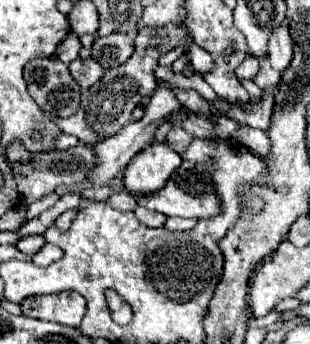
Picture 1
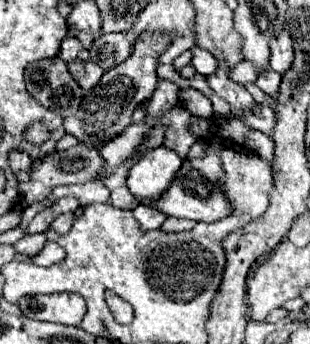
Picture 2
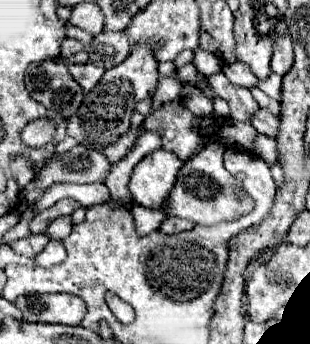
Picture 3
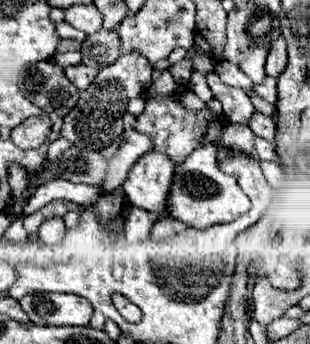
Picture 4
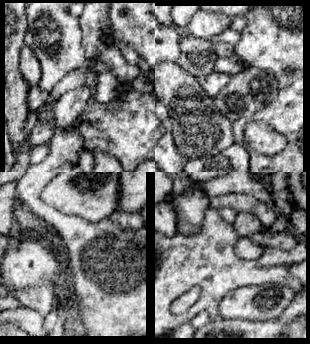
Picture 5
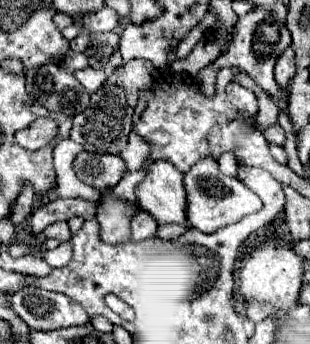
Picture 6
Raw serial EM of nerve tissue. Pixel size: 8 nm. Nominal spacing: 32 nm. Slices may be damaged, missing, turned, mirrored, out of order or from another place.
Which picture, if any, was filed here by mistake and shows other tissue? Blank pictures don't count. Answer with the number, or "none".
none

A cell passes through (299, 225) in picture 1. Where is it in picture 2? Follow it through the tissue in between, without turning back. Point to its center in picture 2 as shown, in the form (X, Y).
(303, 230)

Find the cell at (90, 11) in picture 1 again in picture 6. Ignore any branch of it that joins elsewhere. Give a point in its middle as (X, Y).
(104, 20)

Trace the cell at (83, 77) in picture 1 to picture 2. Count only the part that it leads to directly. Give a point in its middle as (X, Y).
(87, 74)

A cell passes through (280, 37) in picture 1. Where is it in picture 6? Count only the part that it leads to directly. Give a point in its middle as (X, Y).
(284, 70)

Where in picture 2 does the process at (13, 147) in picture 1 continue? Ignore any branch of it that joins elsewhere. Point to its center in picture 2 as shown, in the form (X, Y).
(19, 160)

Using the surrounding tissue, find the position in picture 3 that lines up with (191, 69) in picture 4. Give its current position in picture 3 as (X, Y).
(198, 69)

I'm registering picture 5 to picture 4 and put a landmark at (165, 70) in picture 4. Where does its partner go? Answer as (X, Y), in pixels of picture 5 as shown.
(141, 73)

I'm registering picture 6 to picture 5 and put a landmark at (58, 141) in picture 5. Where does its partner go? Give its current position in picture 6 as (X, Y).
(255, 138)

